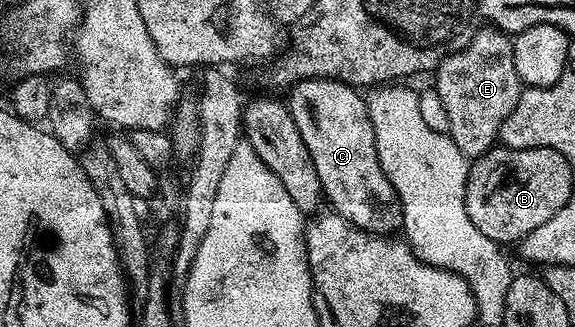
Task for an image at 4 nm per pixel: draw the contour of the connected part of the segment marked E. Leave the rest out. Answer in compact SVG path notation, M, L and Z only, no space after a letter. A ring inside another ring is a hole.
M490 26L480 28L479 33L469 42L469 46L465 46L462 52L454 52L452 56L446 56L439 63L439 67L434 69L433 77L435 76L435 84L433 84L433 90L439 95L441 102L445 106L445 114L449 114L449 135L451 141L457 146L457 150L461 150L461 154L465 154L469 158L484 156L490 148L496 147L501 126L505 122L505 118L509 118L509 114L513 114L513 106L517 106L517 102L519 101L521 85L517 78L517 65L513 63L513 46L511 45L511 41L512 37L508 33L501 32L497 28Z

